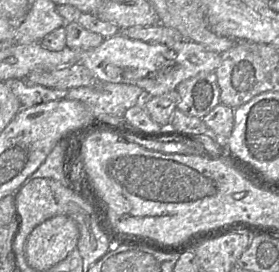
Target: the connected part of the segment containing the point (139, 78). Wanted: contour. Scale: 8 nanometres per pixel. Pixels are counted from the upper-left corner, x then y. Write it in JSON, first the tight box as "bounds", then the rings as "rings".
{"bounds":[80,33,220,96],"rings":[[[120,33],[104,39],[98,47],[84,51],[80,58],[80,63],[99,81],[135,85],[147,96],[175,90],[179,83],[200,73],[215,72],[220,62],[219,53],[190,40],[175,44],[146,43]]]}

